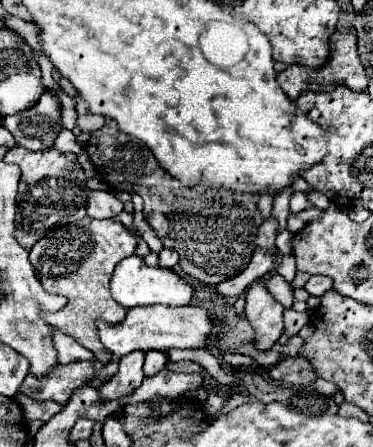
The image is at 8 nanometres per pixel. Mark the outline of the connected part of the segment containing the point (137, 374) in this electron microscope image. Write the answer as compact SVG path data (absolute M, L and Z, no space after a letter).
M134 350L128 356L122 356L118 362L116 374L110 376L108 380L104 380L104 384L100 386L102 400L118 400L118 398L130 394L134 388L138 388L144 378L142 364L144 364L142 350Z

